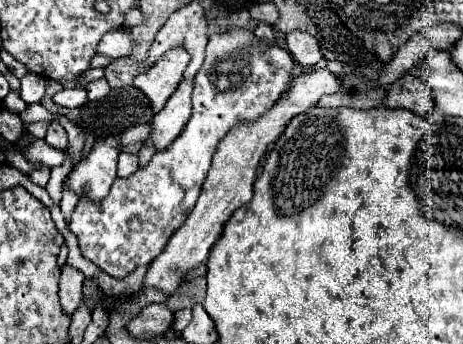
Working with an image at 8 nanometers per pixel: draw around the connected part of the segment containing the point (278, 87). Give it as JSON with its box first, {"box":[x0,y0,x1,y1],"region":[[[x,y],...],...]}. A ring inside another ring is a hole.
{"box":[70,28,294,278],"region":[[[230,28],[224,34],[212,34],[206,46],[204,64],[194,78],[192,116],[186,122],[182,134],[164,152],[154,154],[146,168],[136,170],[128,178],[116,178],[110,194],[102,202],[90,202],[88,198],[80,198],[70,220],[70,230],[78,236],[82,256],[114,278],[124,278],[134,268],[150,264],[150,260],[154,260],[164,250],[170,234],[180,228],[192,212],[210,170],[212,154],[216,152],[218,142],[232,126],[262,116],[262,112],[266,112],[284,92],[292,68],[294,58],[290,56],[290,52],[286,52],[286,48],[258,38],[250,28]]]}

